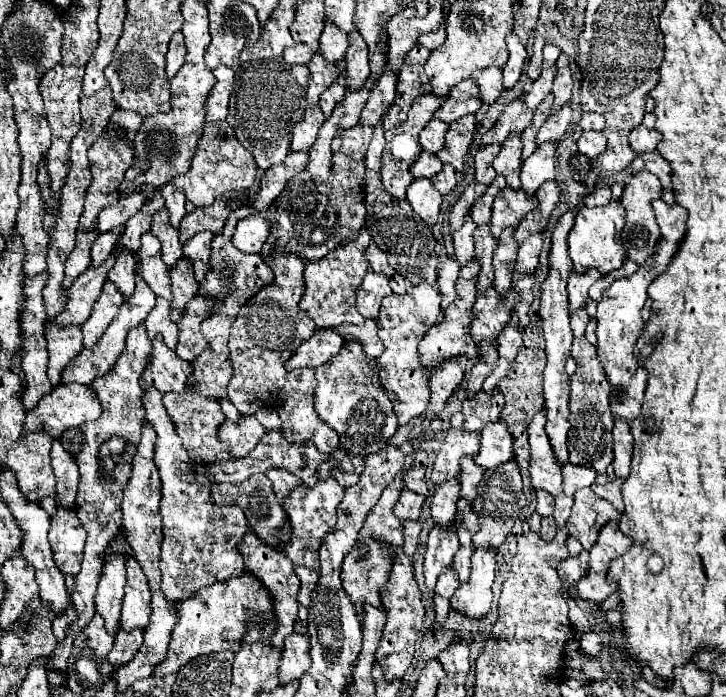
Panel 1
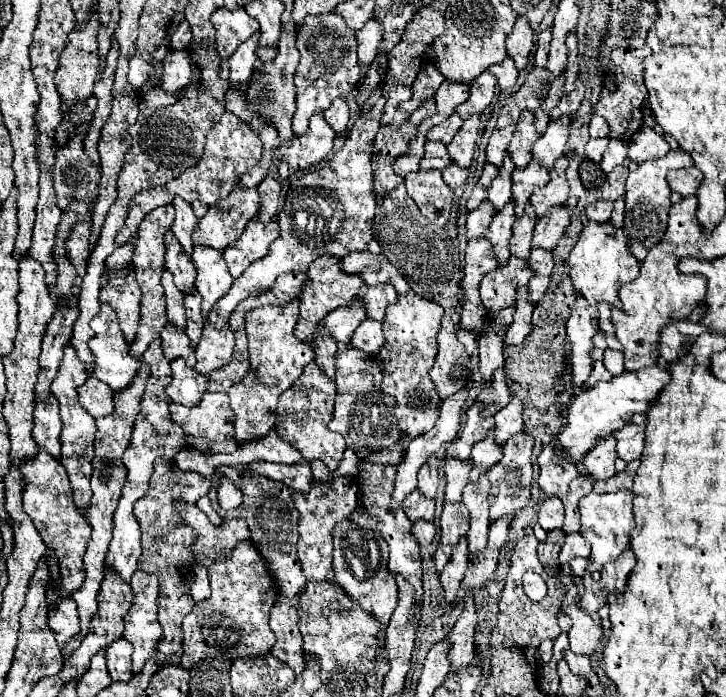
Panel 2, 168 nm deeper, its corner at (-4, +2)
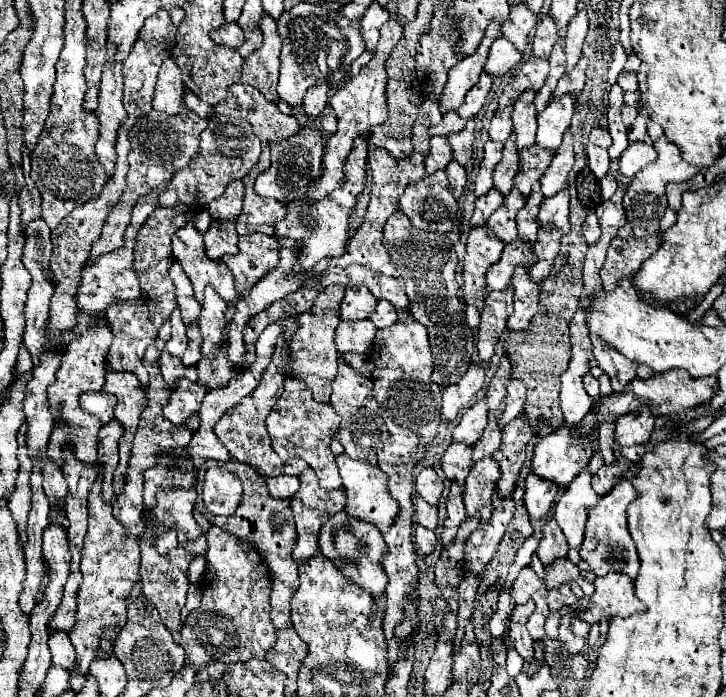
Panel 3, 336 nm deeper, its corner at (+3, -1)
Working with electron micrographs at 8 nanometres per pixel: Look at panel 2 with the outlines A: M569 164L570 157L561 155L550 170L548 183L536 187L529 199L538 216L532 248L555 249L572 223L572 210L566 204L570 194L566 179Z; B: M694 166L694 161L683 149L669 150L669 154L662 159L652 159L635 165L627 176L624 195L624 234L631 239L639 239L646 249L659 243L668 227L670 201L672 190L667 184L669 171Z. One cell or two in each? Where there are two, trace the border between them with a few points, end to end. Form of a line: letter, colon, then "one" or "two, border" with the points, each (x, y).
A: two, border (565, 204), (558, 203), (555, 206), (551, 206), (538, 218)
B: one

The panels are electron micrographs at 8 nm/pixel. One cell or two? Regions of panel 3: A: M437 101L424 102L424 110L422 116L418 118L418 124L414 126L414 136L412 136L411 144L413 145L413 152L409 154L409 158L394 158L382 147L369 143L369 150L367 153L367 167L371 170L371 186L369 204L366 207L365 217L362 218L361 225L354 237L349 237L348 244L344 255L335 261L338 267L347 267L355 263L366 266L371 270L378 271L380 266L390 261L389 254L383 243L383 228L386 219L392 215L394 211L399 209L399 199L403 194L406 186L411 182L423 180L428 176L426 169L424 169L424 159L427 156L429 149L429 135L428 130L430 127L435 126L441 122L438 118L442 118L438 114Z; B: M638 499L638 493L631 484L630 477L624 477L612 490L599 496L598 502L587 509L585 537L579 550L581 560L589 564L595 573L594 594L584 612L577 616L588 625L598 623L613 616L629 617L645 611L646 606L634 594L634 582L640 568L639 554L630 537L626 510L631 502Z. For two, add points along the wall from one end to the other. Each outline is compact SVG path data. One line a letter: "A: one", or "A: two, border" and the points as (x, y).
A: one
B: two, border (596, 577), (617, 570), (622, 571), (632, 579)

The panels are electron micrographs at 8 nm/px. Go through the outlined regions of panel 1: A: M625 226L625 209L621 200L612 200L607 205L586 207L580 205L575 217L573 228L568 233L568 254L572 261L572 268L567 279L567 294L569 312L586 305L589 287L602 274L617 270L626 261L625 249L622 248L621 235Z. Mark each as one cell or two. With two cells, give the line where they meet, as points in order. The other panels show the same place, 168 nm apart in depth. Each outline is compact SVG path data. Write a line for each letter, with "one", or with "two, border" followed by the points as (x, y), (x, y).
A: two, border (572, 268), (582, 271), (588, 266), (592, 266), (601, 274)

